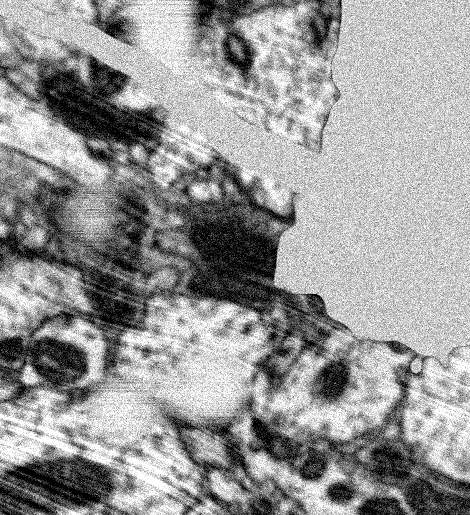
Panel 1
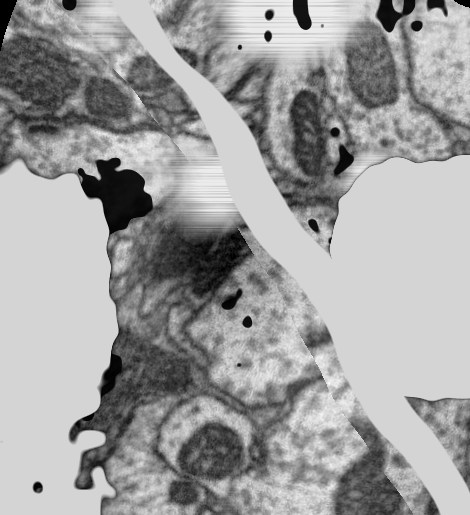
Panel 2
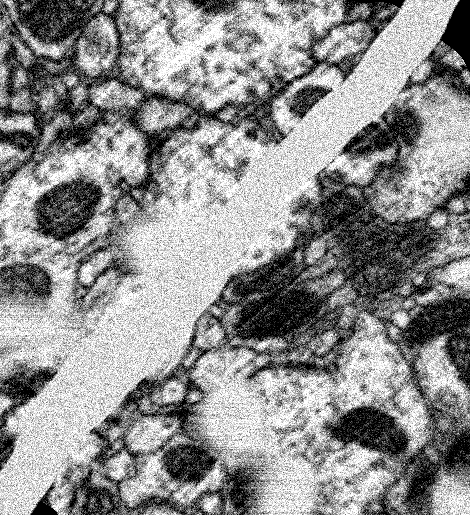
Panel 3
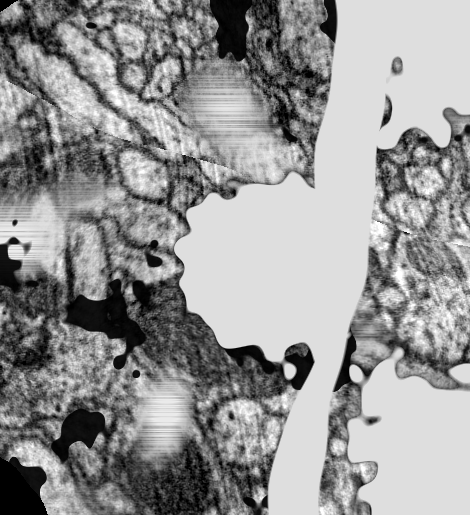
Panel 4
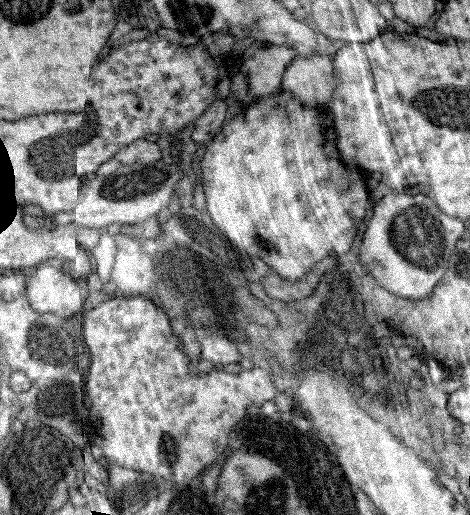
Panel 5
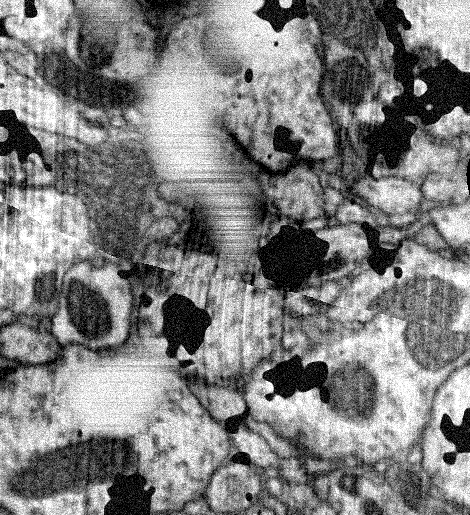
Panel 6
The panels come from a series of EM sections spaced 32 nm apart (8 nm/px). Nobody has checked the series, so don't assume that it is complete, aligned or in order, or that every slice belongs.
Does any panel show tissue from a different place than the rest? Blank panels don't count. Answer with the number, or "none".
4

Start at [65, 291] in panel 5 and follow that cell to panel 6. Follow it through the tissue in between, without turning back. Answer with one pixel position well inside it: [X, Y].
[396, 196]

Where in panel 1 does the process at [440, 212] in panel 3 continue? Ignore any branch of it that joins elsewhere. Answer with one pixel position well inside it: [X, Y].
[34, 241]

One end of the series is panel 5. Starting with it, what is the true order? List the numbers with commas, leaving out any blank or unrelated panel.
5, 2, 1, 6, 3

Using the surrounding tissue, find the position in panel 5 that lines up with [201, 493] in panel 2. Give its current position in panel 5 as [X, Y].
[460, 246]

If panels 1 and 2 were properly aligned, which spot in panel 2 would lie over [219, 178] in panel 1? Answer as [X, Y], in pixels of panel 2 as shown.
[119, 236]

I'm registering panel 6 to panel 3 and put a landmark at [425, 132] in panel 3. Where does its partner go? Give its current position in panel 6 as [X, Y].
[38, 269]

